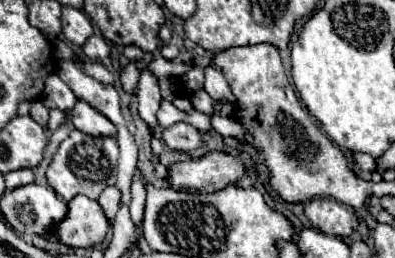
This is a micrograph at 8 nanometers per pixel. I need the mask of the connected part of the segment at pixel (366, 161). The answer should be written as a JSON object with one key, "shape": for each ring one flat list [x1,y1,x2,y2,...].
{"shape":[[353,153,351,159,353,159,353,167,359,171,375,171,377,167,377,159,373,159,367,153]]}

